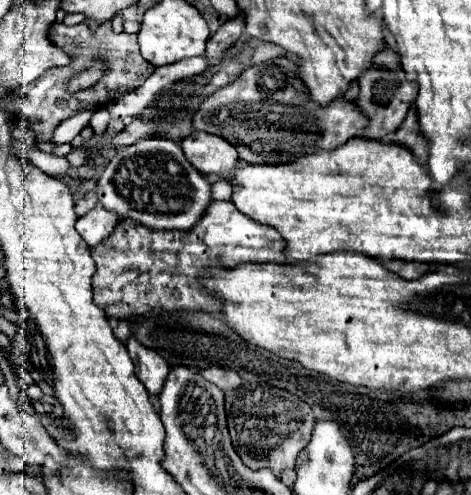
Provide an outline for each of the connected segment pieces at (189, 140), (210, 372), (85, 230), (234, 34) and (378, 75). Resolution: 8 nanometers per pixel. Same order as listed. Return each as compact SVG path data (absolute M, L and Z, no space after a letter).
M192 132L182 140L184 156L198 172L226 174L238 168L238 152L220 136L206 132Z
M202 368L200 374L210 380L212 384L216 384L220 390L234 390L236 386L240 386L240 376L232 370L222 370L222 368Z
M96 206L86 216L78 218L76 230L88 246L96 246L112 234L112 228L116 224L118 224L118 218L112 212L104 210L102 206Z
M238 16L238 18L234 18L234 20L224 22L224 24L216 30L216 34L210 36L210 40L208 40L208 44L206 44L206 52L204 52L210 68L220 64L224 52L230 50L230 48L240 40L242 32L244 32L244 18Z
M390 46L386 50L382 50L374 58L372 68L360 78L360 96L358 96L356 104L358 104L360 112L364 112L364 116L368 116L368 120L370 120L368 128L364 128L364 138L380 140L386 134L396 132L396 128L400 128L402 120L406 118L406 112L414 104L416 94L418 94L418 86L416 86L416 82L406 80L398 54Z

